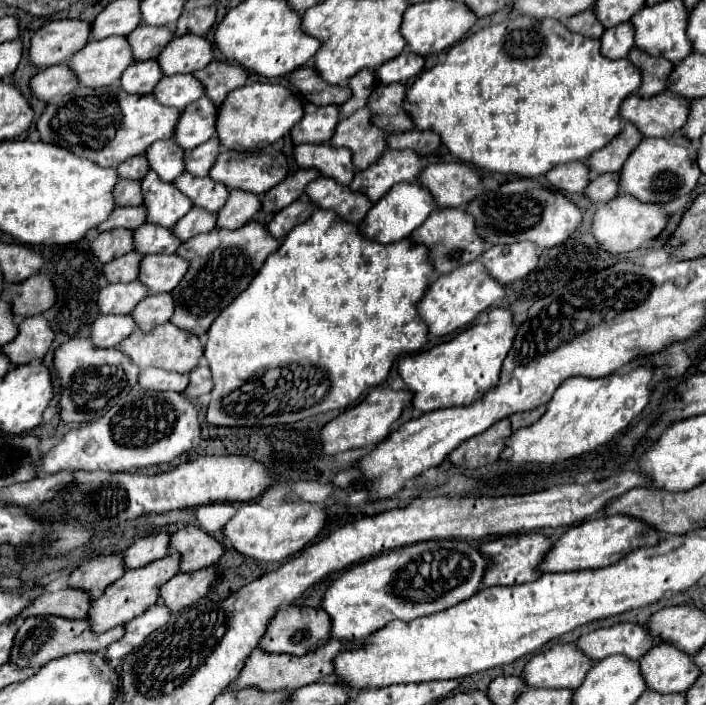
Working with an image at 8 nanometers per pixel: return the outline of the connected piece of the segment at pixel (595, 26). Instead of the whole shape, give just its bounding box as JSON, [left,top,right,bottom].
[566,9,606,39]

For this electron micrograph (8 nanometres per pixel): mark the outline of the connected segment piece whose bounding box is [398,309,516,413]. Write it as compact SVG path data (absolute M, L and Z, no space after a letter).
M492 309L480 321L476 321L474 325L470 325L468 329L464 329L456 337L452 337L450 341L434 345L432 349L426 349L422 353L412 353L412 355L400 357L398 373L400 373L402 381L406 383L408 391L412 393L412 407L418 413L430 413L430 411L444 409L444 407L468 405L468 403L480 399L490 387L494 387L498 383L500 371L502 371L502 361L504 361L508 349L512 347L514 333L516 333L516 327L512 323L512 313L508 309Z

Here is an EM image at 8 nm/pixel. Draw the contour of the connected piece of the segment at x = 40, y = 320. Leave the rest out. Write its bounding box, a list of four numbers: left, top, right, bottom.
[2,315,54,365]

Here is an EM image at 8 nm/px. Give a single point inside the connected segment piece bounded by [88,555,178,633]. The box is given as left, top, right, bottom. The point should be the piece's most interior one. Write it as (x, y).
(136, 590)

